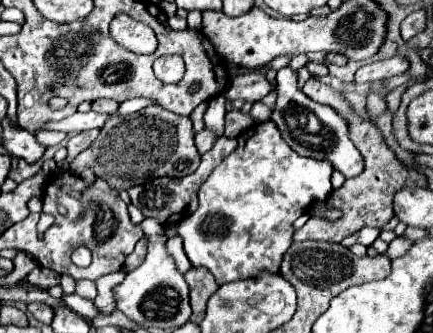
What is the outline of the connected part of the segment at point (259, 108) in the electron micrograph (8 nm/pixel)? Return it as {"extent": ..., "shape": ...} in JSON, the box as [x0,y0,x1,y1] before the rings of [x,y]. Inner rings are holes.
{"extent":[251,101,271,123],"shape":[[[263,101],[253,103],[253,107],[251,107],[251,117],[259,119],[259,123],[263,123],[263,121],[267,121],[267,119],[269,119],[269,115],[271,115],[271,109],[269,109]]]}

